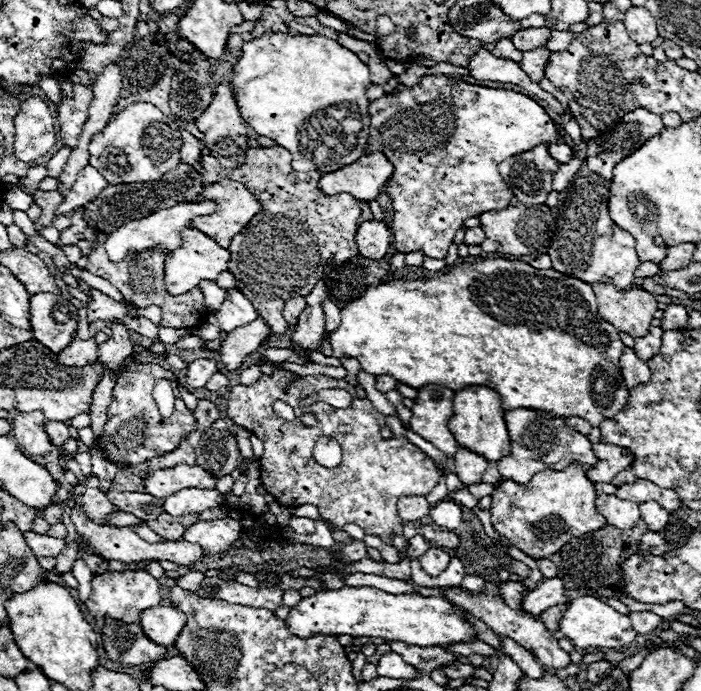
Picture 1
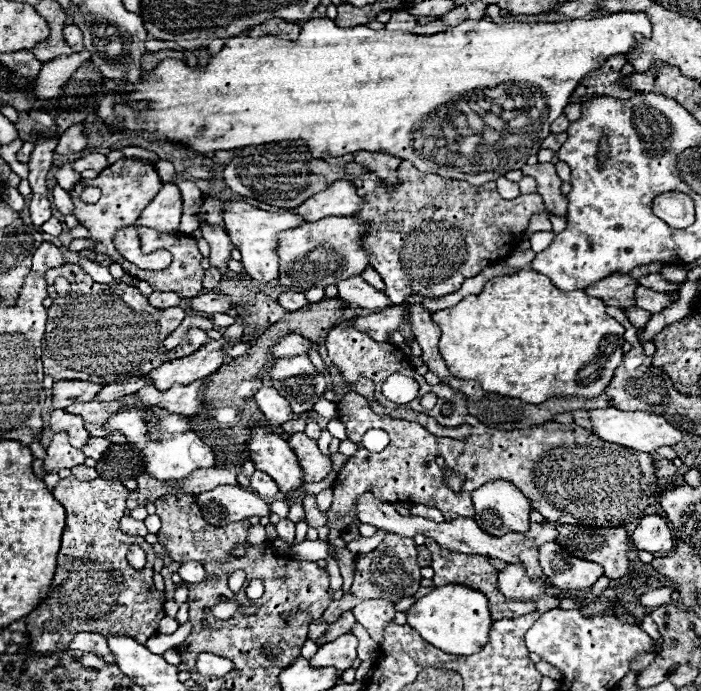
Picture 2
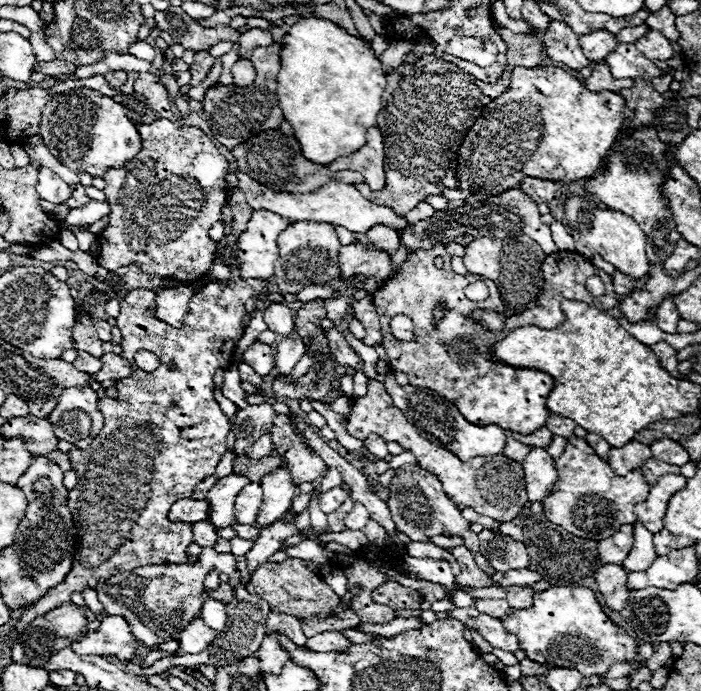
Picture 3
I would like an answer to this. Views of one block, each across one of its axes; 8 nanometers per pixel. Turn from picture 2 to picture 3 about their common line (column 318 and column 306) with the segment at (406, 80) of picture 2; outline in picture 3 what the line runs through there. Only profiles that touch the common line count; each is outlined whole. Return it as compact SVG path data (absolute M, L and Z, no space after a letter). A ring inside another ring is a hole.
M300 18L292 30L282 38L282 52L280 52L280 72L276 76L276 82L278 82L278 88L276 88L276 98L278 98L278 106L286 118L286 122L294 128L294 136L296 140L300 142L300 148L304 152L304 156L316 164L330 164L334 162L336 158L340 156L348 156L356 150L360 150L364 144L366 144L366 130L376 126L376 118L378 118L378 112L382 110L382 92L384 92L384 86L386 86L386 76L382 72L382 66L380 66L380 60L374 56L374 52L356 36L350 36L346 34L344 28L338 28L334 22L330 20L324 20L324 18Z

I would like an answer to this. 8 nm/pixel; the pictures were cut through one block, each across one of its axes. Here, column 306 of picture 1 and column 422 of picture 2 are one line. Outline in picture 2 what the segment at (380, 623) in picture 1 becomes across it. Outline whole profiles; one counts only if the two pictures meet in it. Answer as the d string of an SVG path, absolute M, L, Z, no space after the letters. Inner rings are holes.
M444 584L440 588L434 588L430 594L416 600L406 610L406 616L408 626L412 626L426 642L434 644L446 654L456 656L470 656L474 652L480 652L488 642L488 632L492 626L486 596L462 584Z

